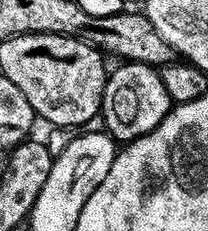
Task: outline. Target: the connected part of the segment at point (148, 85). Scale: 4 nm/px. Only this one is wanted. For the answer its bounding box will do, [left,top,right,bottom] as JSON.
[99,61,174,143]

